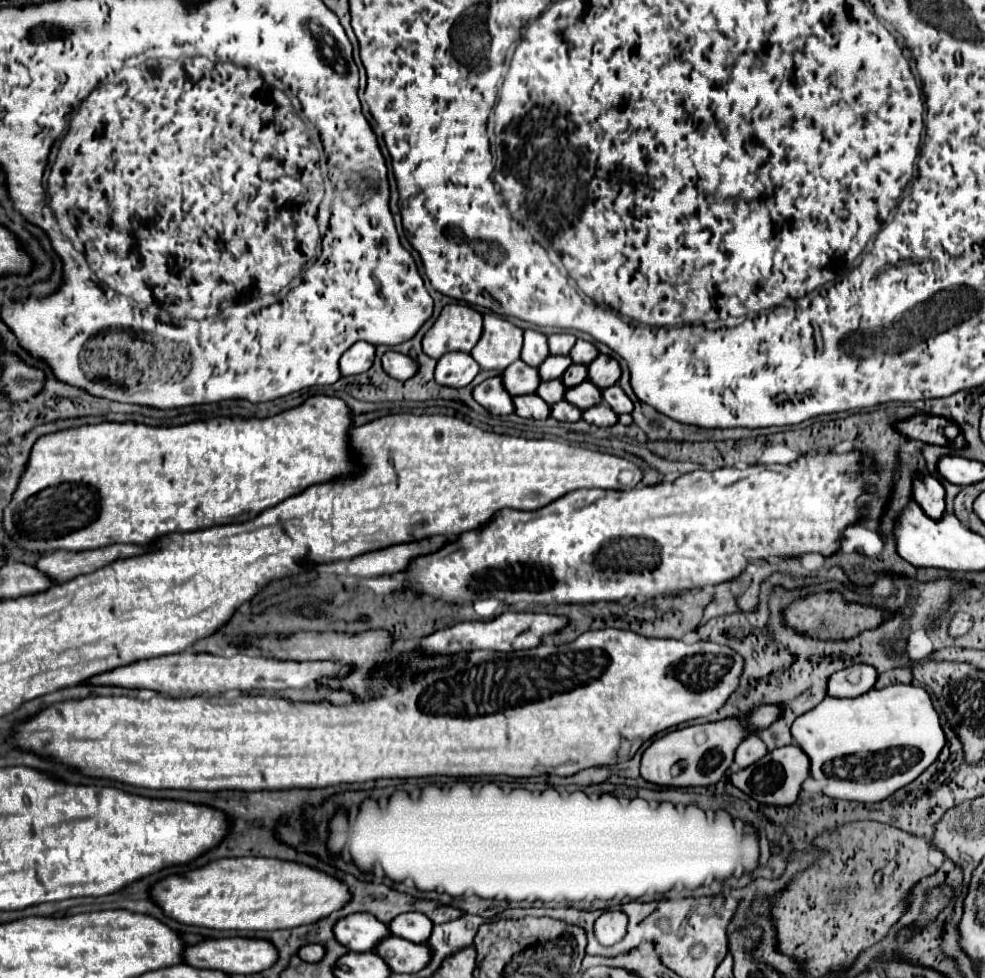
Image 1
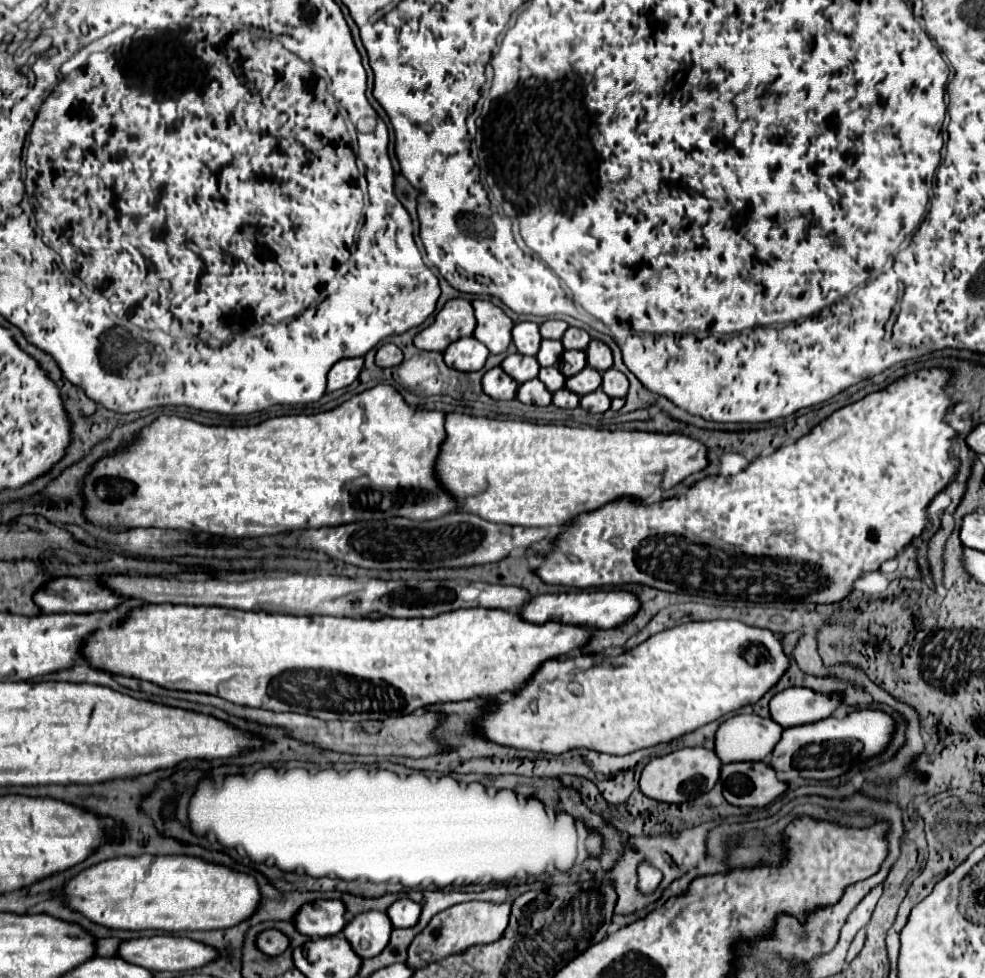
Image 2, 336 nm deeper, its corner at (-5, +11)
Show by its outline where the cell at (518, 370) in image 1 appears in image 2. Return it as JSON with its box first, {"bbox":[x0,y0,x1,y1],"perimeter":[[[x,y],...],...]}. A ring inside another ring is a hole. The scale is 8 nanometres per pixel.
{"bbox":[501,354,539,384],"perimeter":[[[511,354],[501,362],[501,368],[515,378],[519,384],[535,378],[539,374],[539,362],[535,356],[523,356],[523,354]]]}

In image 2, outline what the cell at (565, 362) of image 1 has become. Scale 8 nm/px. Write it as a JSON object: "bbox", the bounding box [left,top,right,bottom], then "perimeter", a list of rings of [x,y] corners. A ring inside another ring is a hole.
{"bbox":[537,340,563,366],"perimeter":[[[543,340],[537,352],[537,360],[541,366],[555,366],[563,354],[563,346],[559,340]]]}

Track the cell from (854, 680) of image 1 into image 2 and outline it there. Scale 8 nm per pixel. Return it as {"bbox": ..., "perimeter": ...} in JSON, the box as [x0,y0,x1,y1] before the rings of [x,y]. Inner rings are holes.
{"bbox":[769,688,839,728],"perimeter":[[[787,688],[771,698],[769,712],[771,720],[781,728],[793,728],[829,718],[839,702],[839,694],[823,696],[809,688]]]}

